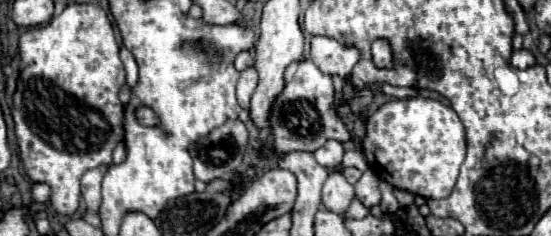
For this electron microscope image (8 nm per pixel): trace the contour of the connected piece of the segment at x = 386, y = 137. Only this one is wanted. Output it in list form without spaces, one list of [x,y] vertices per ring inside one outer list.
[[[406,98],[386,102],[366,120],[362,152],[370,170],[384,182],[422,198],[446,198],[458,178],[466,154],[466,134],[458,114],[430,98]]]

